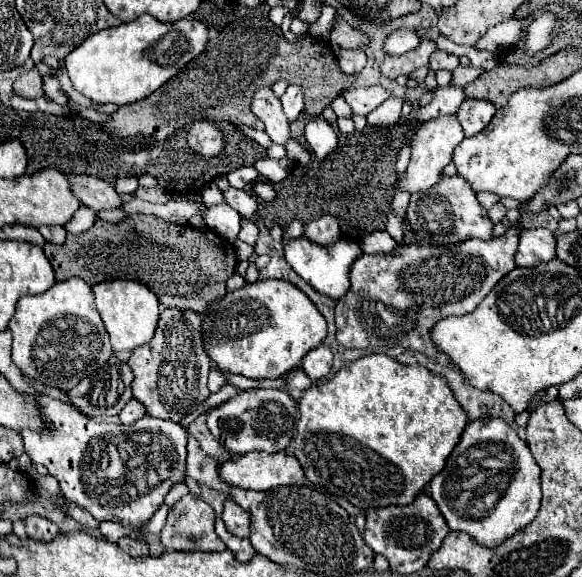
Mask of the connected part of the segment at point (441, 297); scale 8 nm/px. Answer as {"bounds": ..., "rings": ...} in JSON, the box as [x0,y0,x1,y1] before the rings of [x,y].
{"bounds":[335,229,519,367],"rings":[[[511,229],[505,237],[491,241],[471,239],[451,247],[407,245],[393,253],[359,255],[351,265],[351,287],[335,307],[339,345],[345,349],[399,345],[423,351],[437,363],[451,367],[451,361],[431,345],[429,329],[443,317],[471,313],[495,283],[515,269],[517,243],[519,231]]]}

